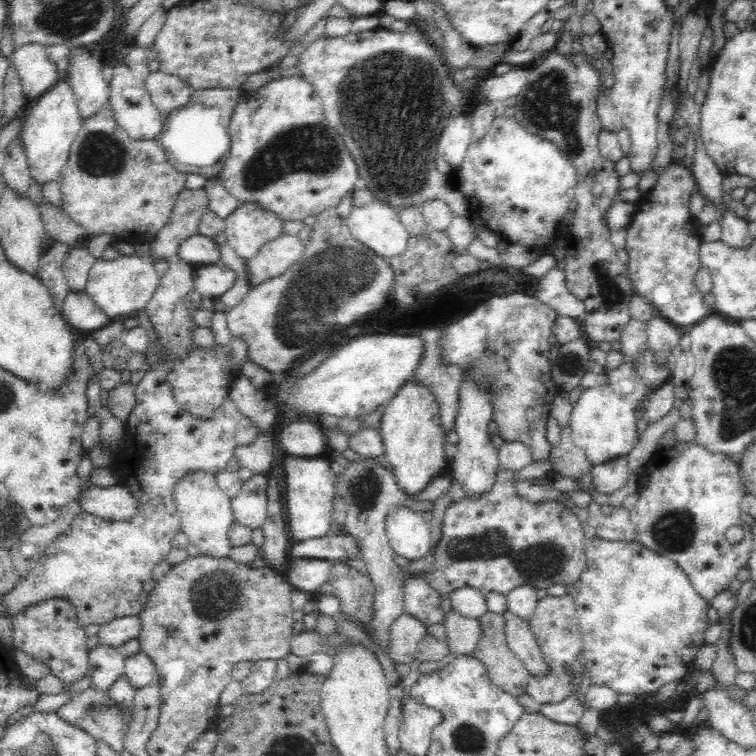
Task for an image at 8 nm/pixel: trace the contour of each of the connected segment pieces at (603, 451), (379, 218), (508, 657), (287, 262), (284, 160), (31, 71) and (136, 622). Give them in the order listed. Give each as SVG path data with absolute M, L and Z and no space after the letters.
M609 386L581 390L569 422L572 441L593 465L626 457L640 441L636 413L631 403L616 395Z
M373 198L369 203L354 206L345 223L360 244L380 257L388 260L406 250L409 234L392 205Z
M486 611L476 619L481 626L481 637L472 654L488 669L496 686L515 697L525 693L529 674L507 645L503 615Z
M284 234L265 242L255 257L245 259L248 286L253 287L279 274L284 274L304 250L299 236Z
M291 75L289 77L278 76L270 82L266 82L264 86L255 91L244 91L241 95L238 104L234 106L231 114L231 122L229 125L228 134L230 135L231 146L226 156L220 174L216 177L222 180L224 188L237 198L240 203L256 203L262 208L274 213L283 221L302 221L306 216L316 216L324 210L336 206L342 197L345 197L350 191L354 190L354 184L359 180L358 165L354 162L354 158L350 155L350 151L344 144L342 135L336 131L333 126L329 125L328 119L325 117L325 112L322 106L320 94L315 91L315 88L302 76Z
M26 44L8 56L18 73L22 92L30 103L60 80L56 63L48 58L45 48L38 44Z
M138 615L121 616L106 624L99 625L99 644L108 645L117 649L127 640L136 639L141 631L141 622Z

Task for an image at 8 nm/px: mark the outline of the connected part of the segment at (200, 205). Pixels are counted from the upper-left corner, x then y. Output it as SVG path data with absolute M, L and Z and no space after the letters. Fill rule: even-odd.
M182 189L172 209L170 220L163 226L150 244L152 264L157 259L166 259L168 264L179 260L178 245L190 235L197 233L201 216L206 212L209 200L204 189Z

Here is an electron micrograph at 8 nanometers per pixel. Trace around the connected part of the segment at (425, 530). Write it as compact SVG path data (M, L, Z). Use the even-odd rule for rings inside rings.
M399 507L386 518L386 536L395 554L408 560L426 556L432 547L430 524L420 513Z

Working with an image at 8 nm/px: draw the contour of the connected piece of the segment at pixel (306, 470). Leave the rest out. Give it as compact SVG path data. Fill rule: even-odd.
M288 456L283 461L286 474L286 502L290 517L290 536L296 541L305 541L320 538L330 534L329 528L333 524L333 499L335 494L335 474L330 469L330 462L316 457Z

